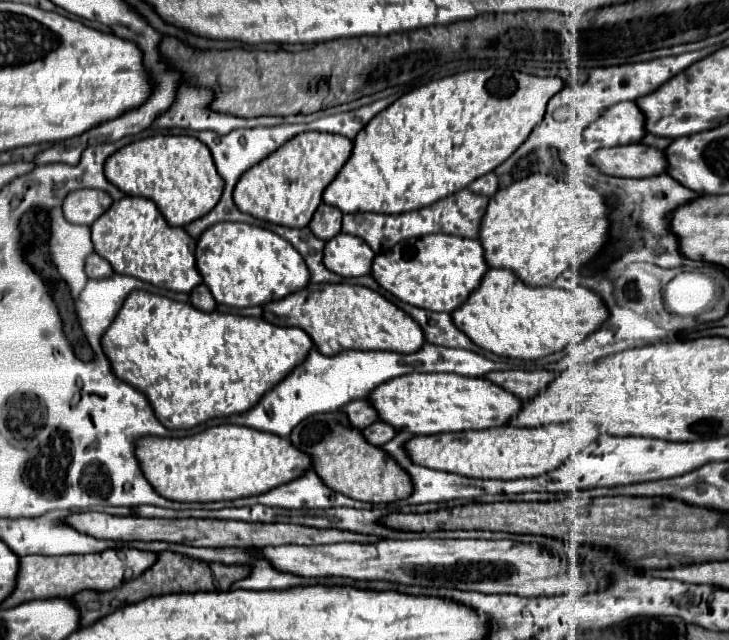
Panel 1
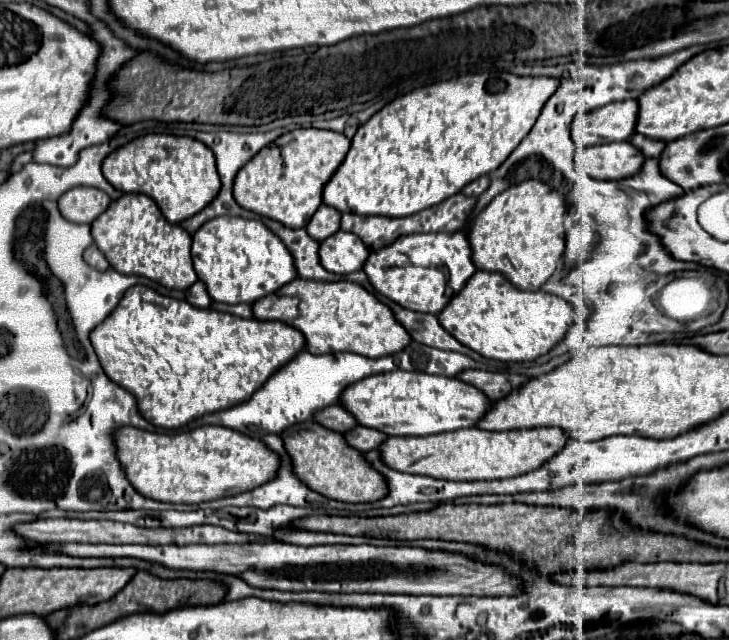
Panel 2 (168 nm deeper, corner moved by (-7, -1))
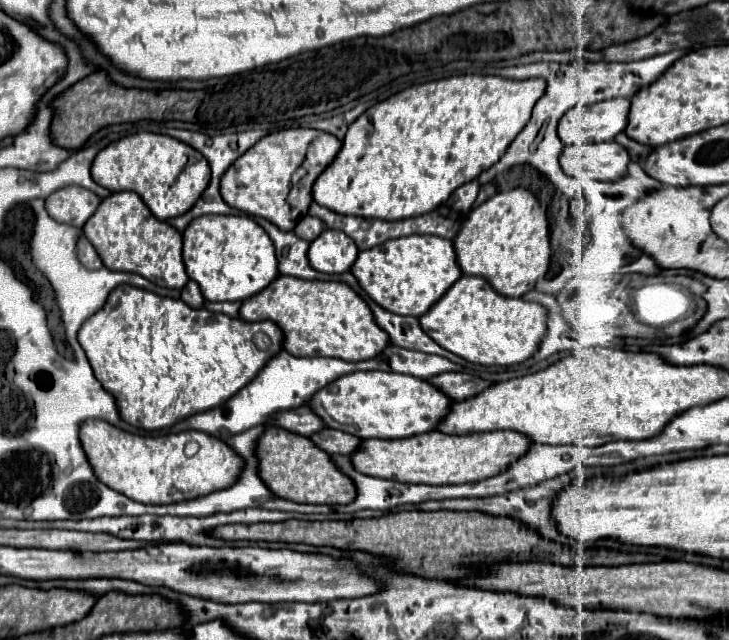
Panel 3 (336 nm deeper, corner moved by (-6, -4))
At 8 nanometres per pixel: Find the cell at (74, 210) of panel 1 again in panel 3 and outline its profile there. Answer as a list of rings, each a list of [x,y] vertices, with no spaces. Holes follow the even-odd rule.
[[[71,185],[53,191],[53,195],[45,199],[45,209],[59,223],[83,227],[85,221],[95,213],[99,203],[101,199],[93,191]]]

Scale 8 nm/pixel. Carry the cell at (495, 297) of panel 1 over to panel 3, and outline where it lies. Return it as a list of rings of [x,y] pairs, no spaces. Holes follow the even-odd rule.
[[[459,277],[457,283],[449,287],[449,291],[433,305],[431,311],[419,317],[421,329],[443,349],[451,351],[467,359],[469,363],[479,365],[515,365],[523,363],[537,351],[537,343],[541,343],[541,335],[545,335],[545,309],[535,303],[525,303],[523,299],[511,299],[499,295],[485,279],[481,277]]]

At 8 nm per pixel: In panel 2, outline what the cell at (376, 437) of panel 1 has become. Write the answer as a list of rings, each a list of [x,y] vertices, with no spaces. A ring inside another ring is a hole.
[[[356,426],[354,430],[346,432],[346,438],[350,440],[350,444],[354,444],[354,448],[360,448],[360,452],[370,452],[378,448],[388,436],[366,426]]]

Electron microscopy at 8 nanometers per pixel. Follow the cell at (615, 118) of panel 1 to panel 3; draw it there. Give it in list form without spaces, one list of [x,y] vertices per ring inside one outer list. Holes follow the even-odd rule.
[[[617,97],[593,105],[575,105],[559,119],[557,135],[563,145],[609,141],[625,129],[629,99]]]

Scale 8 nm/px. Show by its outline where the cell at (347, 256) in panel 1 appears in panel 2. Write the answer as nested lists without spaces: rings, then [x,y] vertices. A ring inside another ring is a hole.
[[[338,230],[328,240],[320,242],[320,264],[334,274],[350,274],[362,270],[370,256],[362,240],[350,232]]]

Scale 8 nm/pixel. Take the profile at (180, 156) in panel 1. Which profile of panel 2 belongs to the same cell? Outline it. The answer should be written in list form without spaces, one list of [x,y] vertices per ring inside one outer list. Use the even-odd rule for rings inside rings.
[[[146,134],[114,150],[102,162],[102,172],[120,192],[152,196],[166,220],[180,224],[202,212],[220,192],[214,152],[200,140],[172,134]]]

